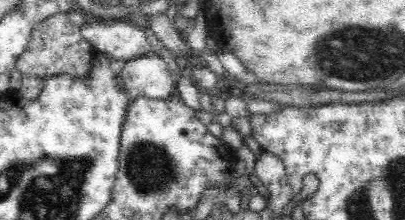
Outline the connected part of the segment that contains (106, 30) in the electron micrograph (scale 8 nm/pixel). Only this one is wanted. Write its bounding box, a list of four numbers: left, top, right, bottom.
[79,20,151,61]

